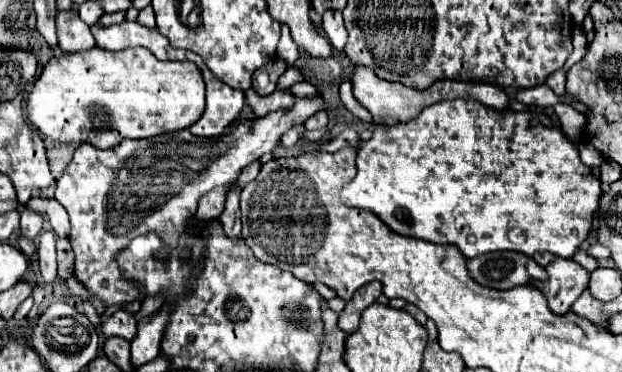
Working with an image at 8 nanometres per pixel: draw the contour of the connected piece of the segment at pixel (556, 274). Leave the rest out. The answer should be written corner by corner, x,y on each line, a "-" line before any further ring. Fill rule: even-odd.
554,258
546,266
546,280
536,280
536,286
548,300
548,306
556,314
570,312
576,298
588,288
588,272
574,260

